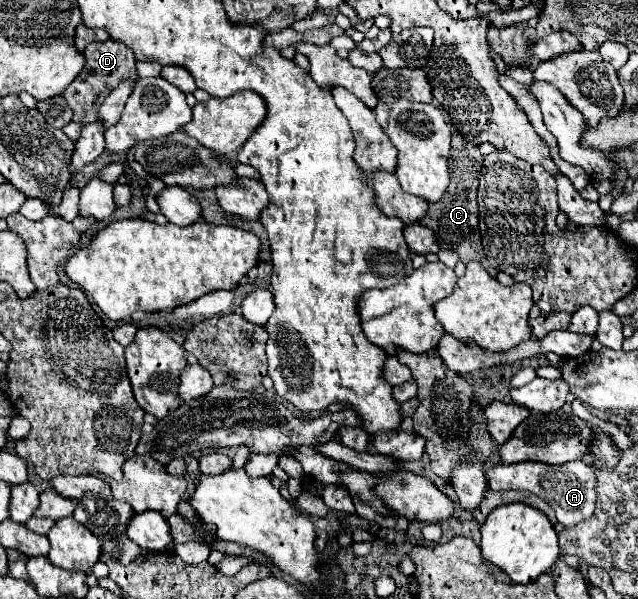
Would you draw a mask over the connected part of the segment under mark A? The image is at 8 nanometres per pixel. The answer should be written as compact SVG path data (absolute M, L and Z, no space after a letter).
M521 461L521 463L497 463L487 469L487 481L493 491L505 491L505 489L517 489L517 491L529 491L543 501L547 501L557 521L565 527L575 525L579 521L589 519L595 509L595 475L589 465L583 461L569 461L563 465L547 465L547 463L535 463L535 461Z

